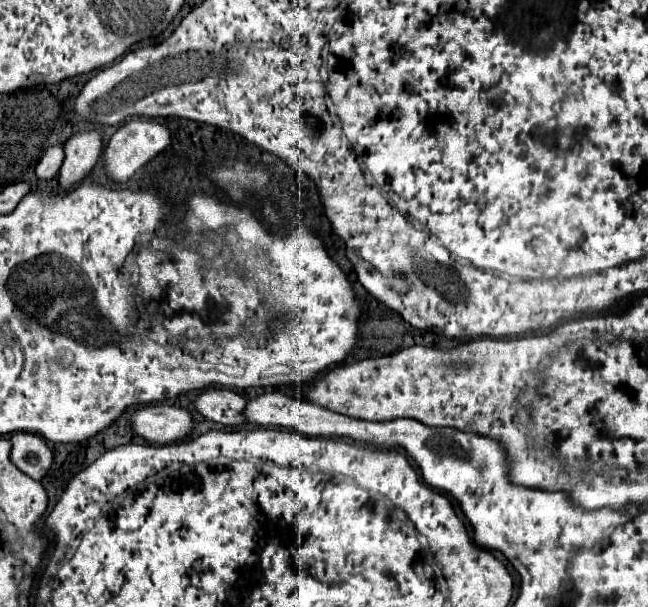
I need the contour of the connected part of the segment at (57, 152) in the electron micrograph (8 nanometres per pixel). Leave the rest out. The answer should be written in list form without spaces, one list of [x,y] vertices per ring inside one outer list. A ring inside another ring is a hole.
[[[61,145],[49,147],[49,149],[45,151],[45,155],[41,157],[41,161],[37,163],[37,167],[35,167],[37,179],[43,181],[43,183],[51,181],[51,179],[57,175],[61,163],[63,163],[63,147],[61,147]]]

